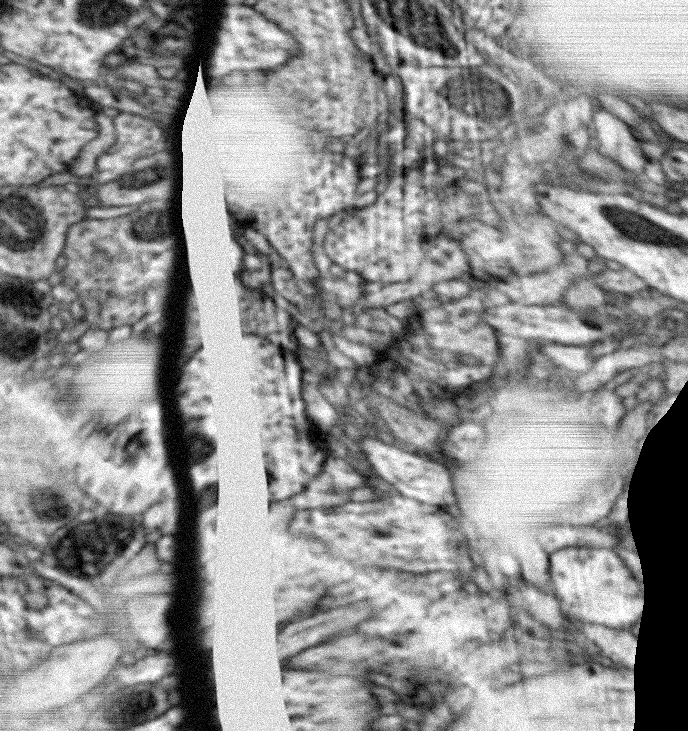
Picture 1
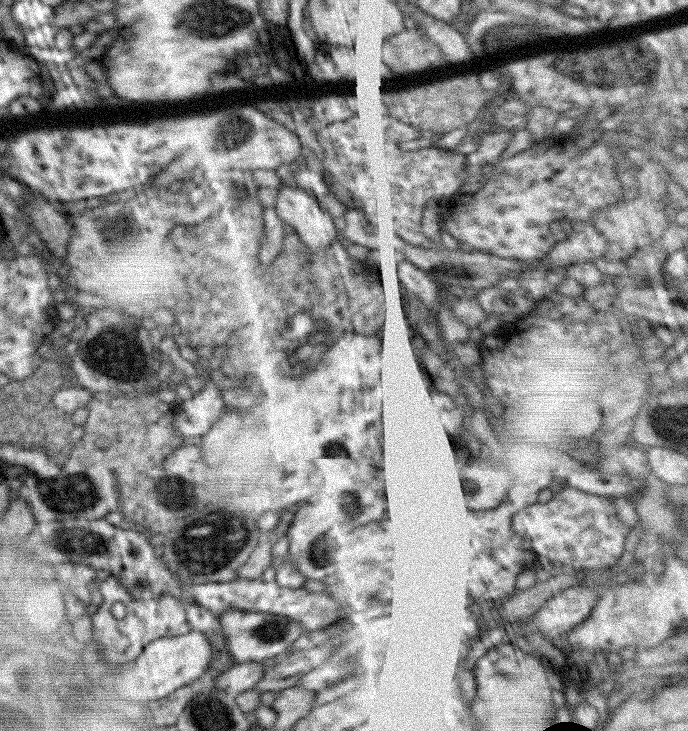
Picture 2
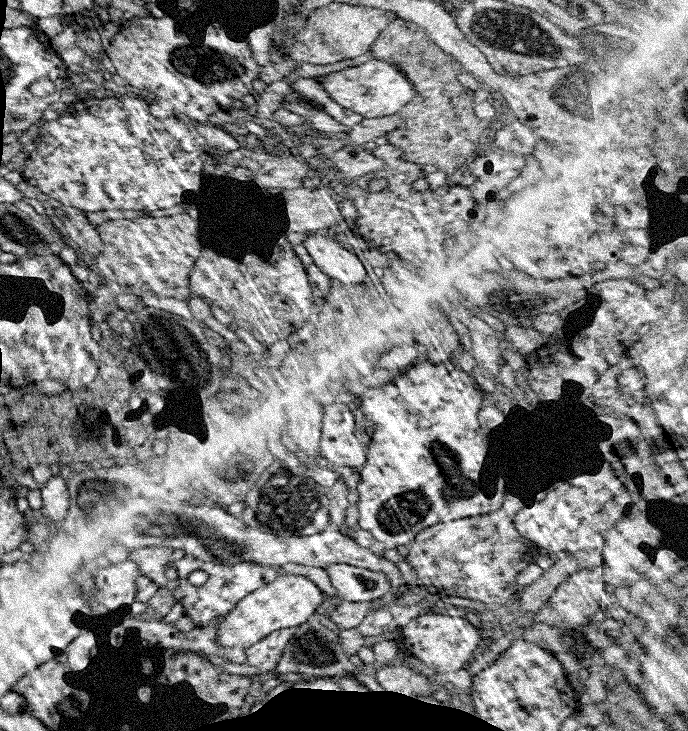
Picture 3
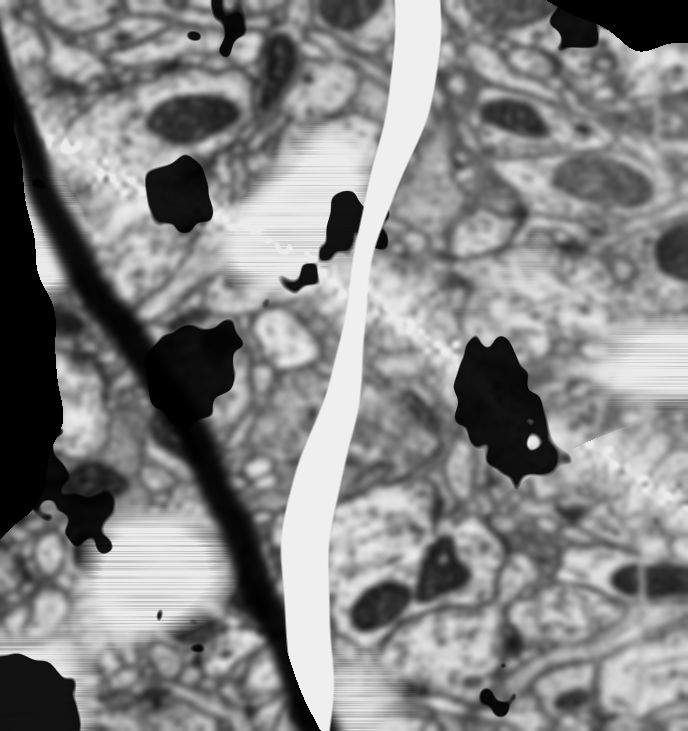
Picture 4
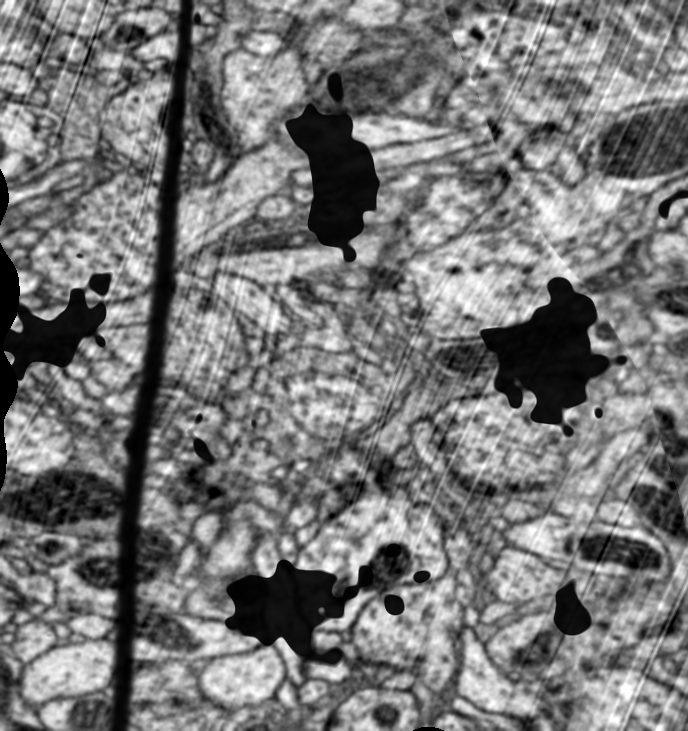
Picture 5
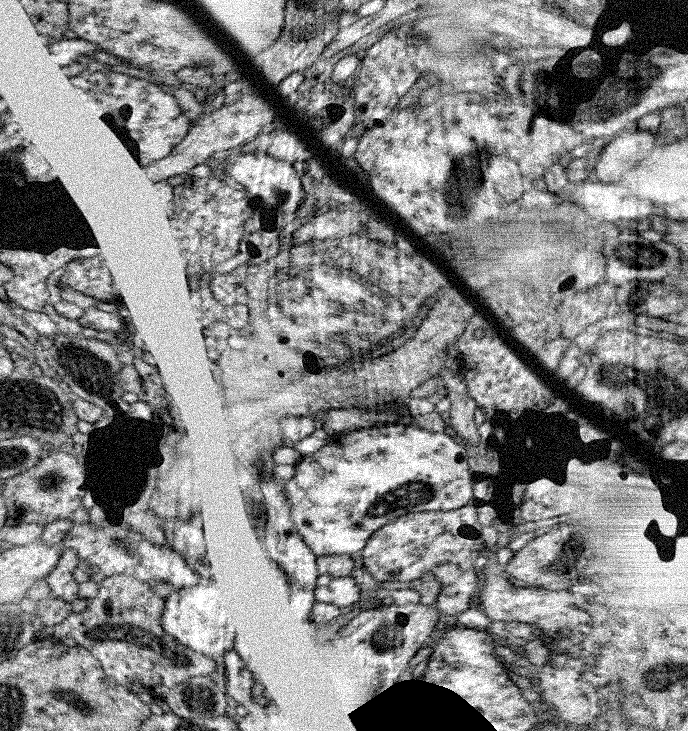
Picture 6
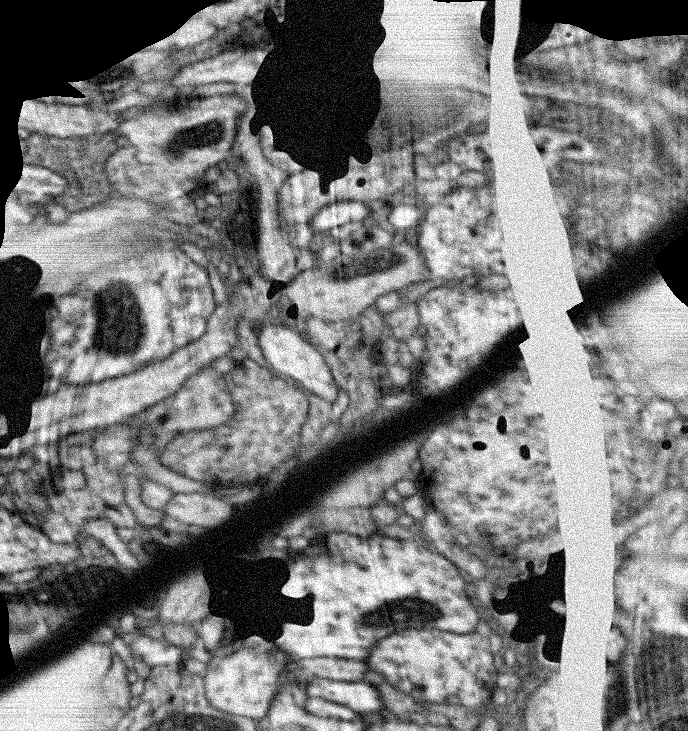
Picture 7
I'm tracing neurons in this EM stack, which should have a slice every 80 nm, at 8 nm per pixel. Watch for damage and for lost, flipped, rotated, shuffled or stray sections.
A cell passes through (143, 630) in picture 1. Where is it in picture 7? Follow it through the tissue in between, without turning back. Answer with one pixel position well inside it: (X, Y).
(358, 696)

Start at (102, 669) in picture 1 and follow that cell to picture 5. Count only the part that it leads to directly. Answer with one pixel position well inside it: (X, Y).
(250, 680)

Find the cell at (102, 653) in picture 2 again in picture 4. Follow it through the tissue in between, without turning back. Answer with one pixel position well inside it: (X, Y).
(221, 650)

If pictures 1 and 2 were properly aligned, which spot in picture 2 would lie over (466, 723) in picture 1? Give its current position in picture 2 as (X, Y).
(606, 719)

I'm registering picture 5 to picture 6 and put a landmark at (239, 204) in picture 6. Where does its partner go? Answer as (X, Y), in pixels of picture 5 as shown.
(226, 314)

